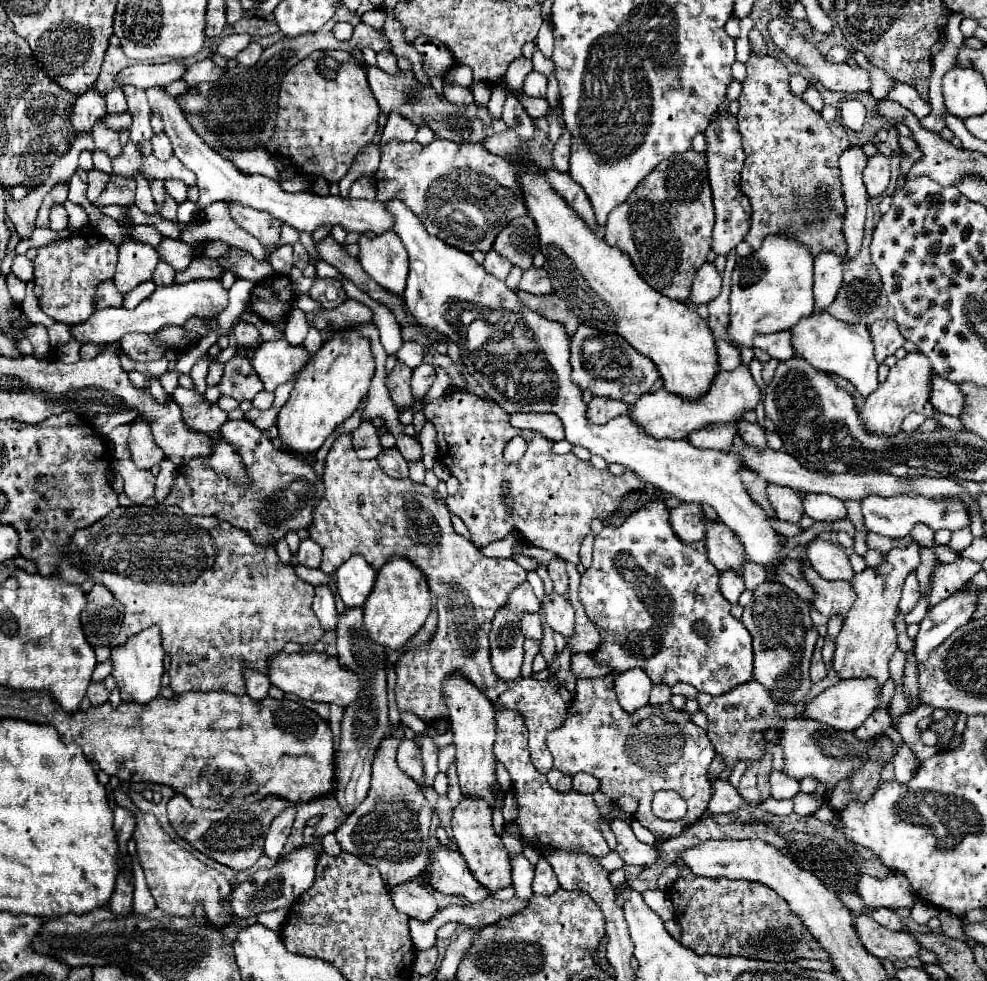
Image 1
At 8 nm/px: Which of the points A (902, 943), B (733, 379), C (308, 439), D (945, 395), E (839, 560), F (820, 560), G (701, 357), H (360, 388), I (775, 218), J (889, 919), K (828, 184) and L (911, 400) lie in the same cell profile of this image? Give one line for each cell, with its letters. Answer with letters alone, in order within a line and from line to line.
A
B
C H
D
E F
G
I K
J
L

